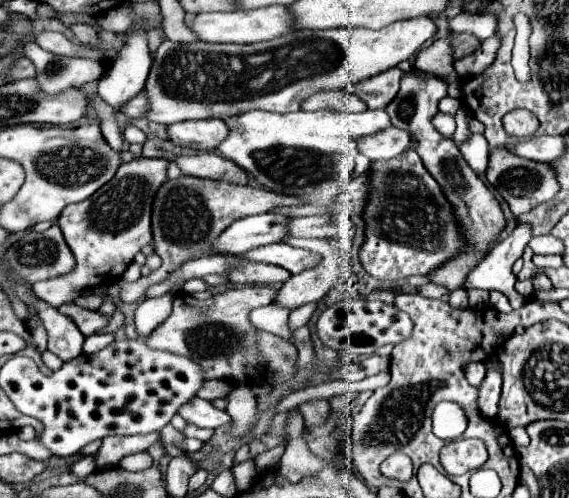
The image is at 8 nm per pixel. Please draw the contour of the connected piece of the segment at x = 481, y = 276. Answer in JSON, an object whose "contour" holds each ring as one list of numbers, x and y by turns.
{"contour":[[520,223,512,235,502,239,488,257,468,275,468,289,500,289,514,309,524,305,524,297,514,289,516,277,512,273,514,261,522,255,524,247,532,239,528,223]]}

